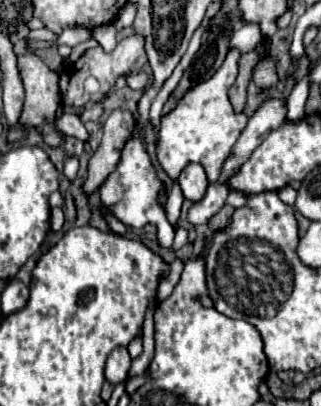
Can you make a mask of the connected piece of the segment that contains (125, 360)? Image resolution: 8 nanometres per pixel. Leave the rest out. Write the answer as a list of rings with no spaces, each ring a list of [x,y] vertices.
[[[116,348],[110,356],[108,356],[108,362],[106,362],[106,368],[104,368],[104,374],[106,374],[106,380],[112,384],[112,386],[118,386],[122,382],[126,382],[128,378],[128,370],[130,370],[130,356],[128,356],[128,350],[126,348]]]

